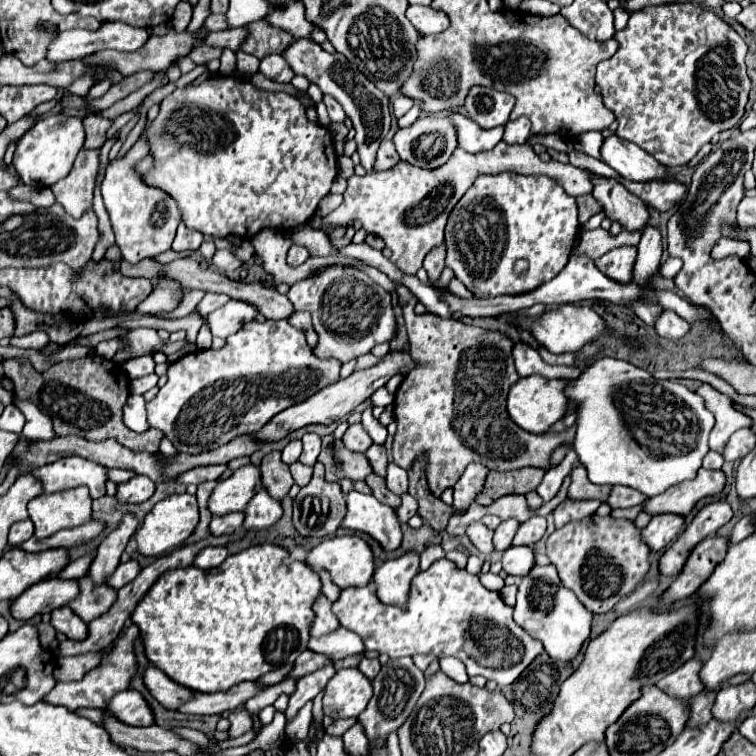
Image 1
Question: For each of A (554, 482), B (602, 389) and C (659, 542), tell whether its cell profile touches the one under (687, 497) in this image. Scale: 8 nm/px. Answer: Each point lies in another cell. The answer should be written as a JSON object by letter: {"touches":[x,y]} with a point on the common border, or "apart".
{"A":"apart","B":{"touches":[676,484]},"C":{"touches":[668,512]}}

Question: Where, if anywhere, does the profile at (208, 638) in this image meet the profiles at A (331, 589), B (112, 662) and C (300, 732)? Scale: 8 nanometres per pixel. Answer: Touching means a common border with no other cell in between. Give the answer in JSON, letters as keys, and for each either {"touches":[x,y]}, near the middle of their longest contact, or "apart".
{"A":{"touches":[320,581]},"B":{"touches":[139,629]},"C":"apart"}

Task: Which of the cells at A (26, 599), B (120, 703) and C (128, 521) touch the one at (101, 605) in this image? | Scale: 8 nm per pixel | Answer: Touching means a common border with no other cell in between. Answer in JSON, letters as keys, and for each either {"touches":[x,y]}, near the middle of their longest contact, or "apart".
{"A":{"touches":[78,593]},"B":"apart","C":{"touches":[94,583]}}

